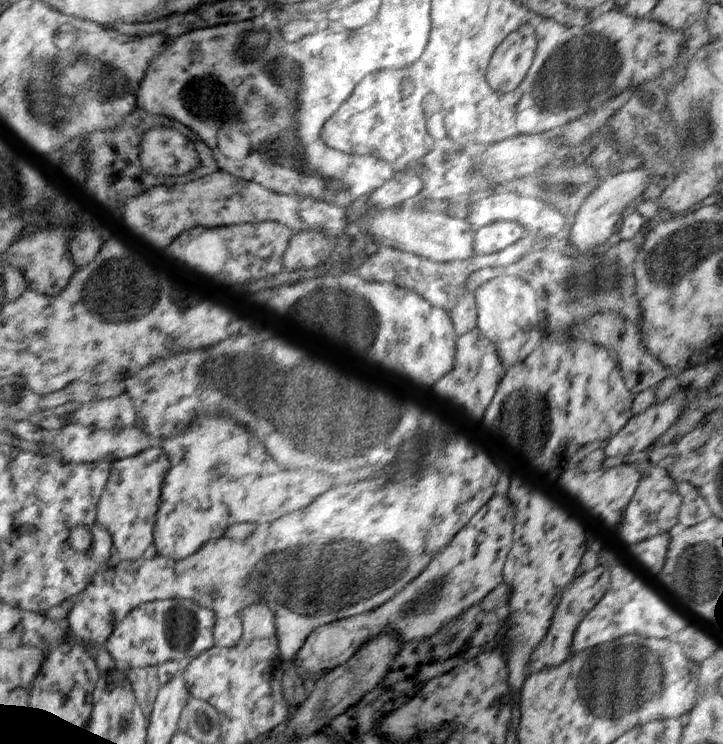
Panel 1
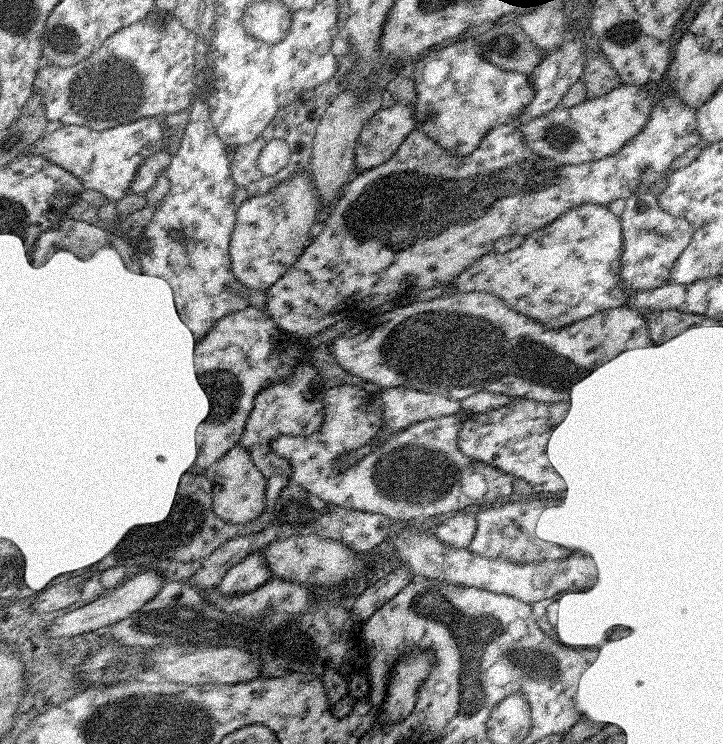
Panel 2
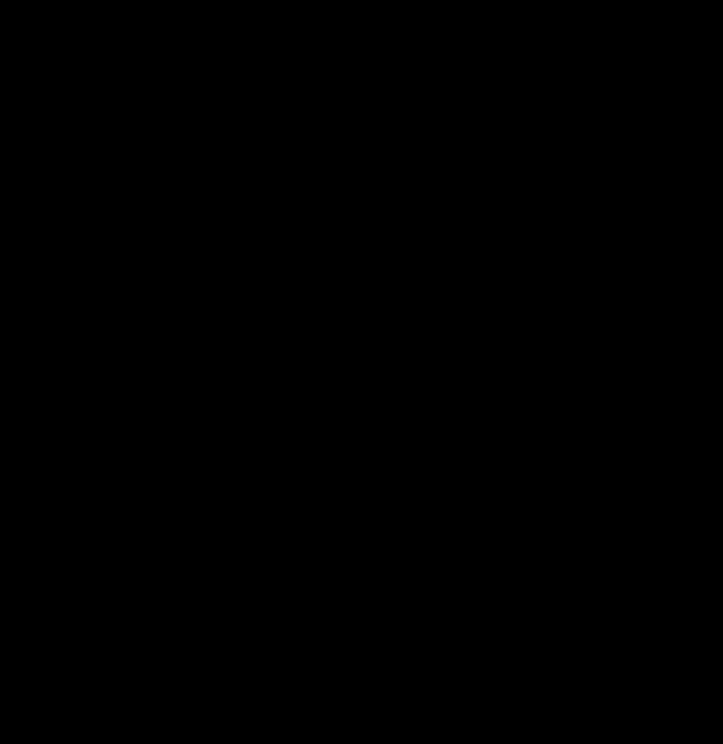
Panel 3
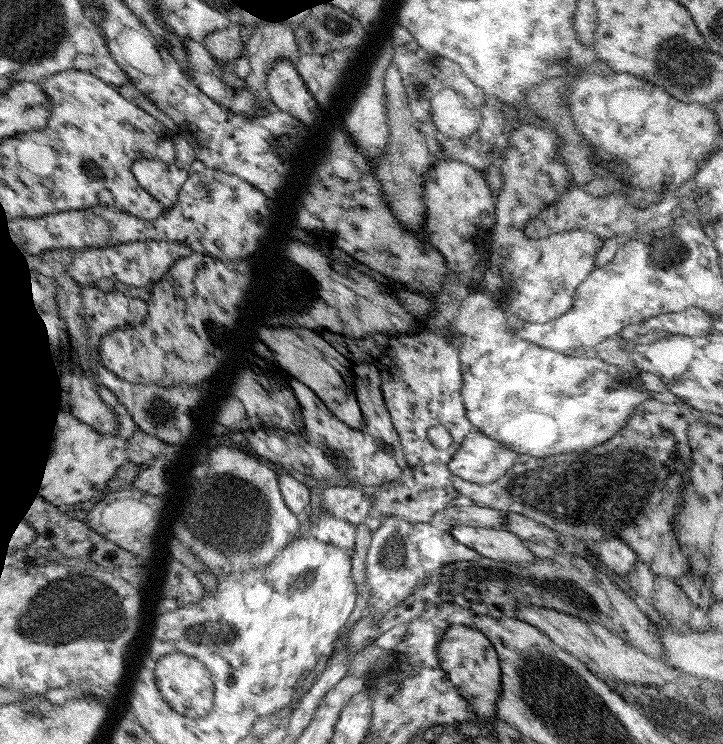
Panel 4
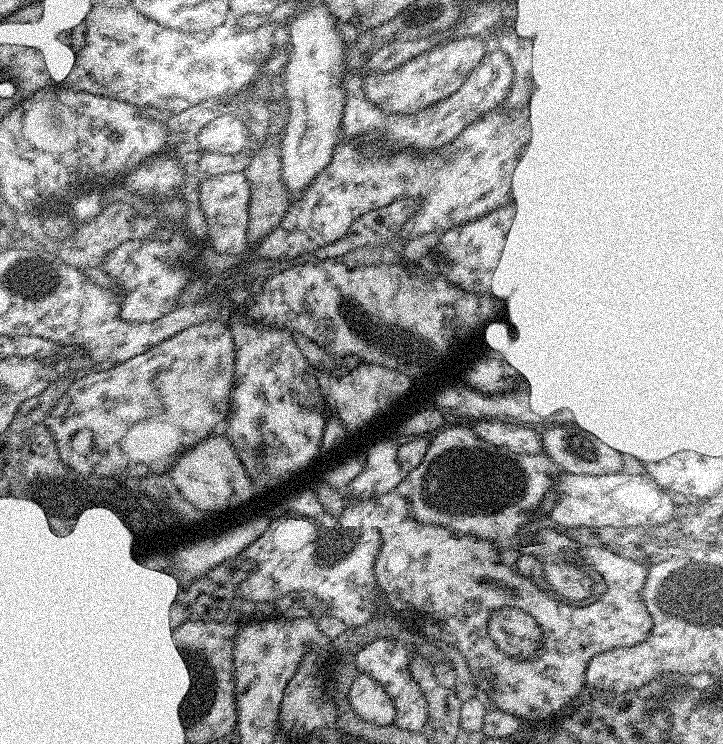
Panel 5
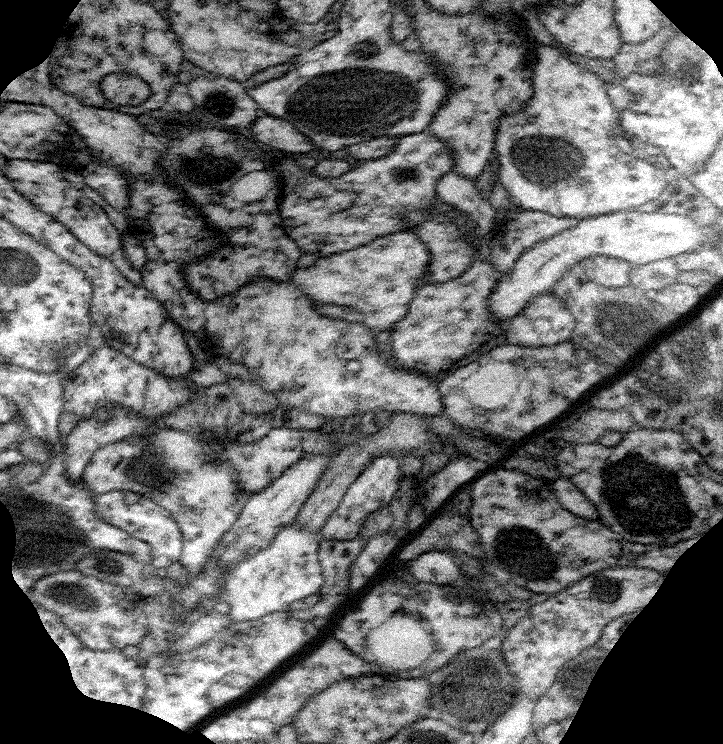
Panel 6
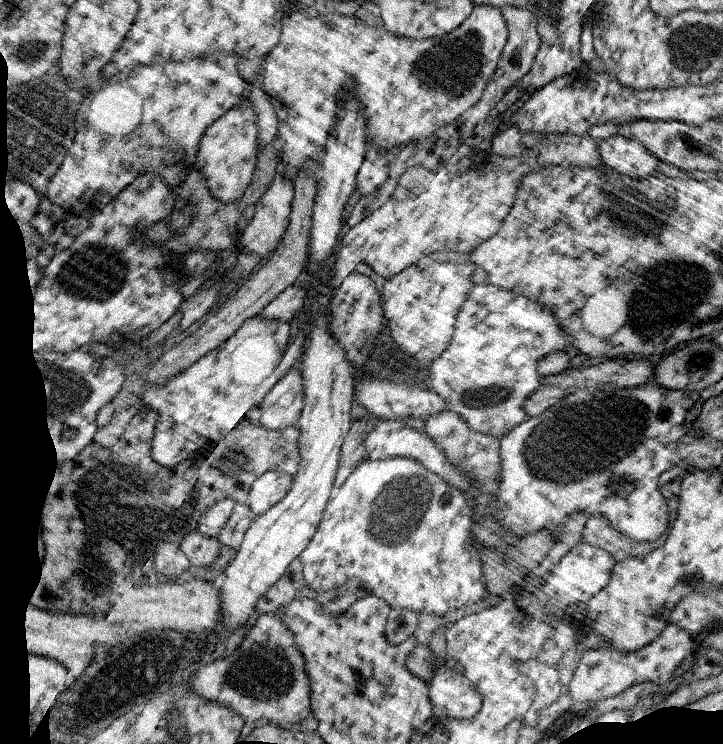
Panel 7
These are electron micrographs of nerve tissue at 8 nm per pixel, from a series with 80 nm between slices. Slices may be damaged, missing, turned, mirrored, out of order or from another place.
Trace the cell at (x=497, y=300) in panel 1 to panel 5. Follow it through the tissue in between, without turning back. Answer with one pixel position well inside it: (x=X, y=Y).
(x=217, y=479)

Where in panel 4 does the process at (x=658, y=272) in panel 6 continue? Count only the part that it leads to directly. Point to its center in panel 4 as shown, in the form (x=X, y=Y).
(x=539, y=540)

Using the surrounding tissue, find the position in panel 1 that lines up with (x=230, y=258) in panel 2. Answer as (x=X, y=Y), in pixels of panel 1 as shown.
(x=518, y=524)

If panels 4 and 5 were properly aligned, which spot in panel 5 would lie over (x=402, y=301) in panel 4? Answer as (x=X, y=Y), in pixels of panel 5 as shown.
(x=279, y=284)

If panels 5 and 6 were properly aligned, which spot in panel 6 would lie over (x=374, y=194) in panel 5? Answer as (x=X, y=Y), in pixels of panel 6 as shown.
(x=226, y=452)

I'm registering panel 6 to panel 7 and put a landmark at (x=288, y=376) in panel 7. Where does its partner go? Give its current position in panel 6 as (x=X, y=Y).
(x=523, y=341)

